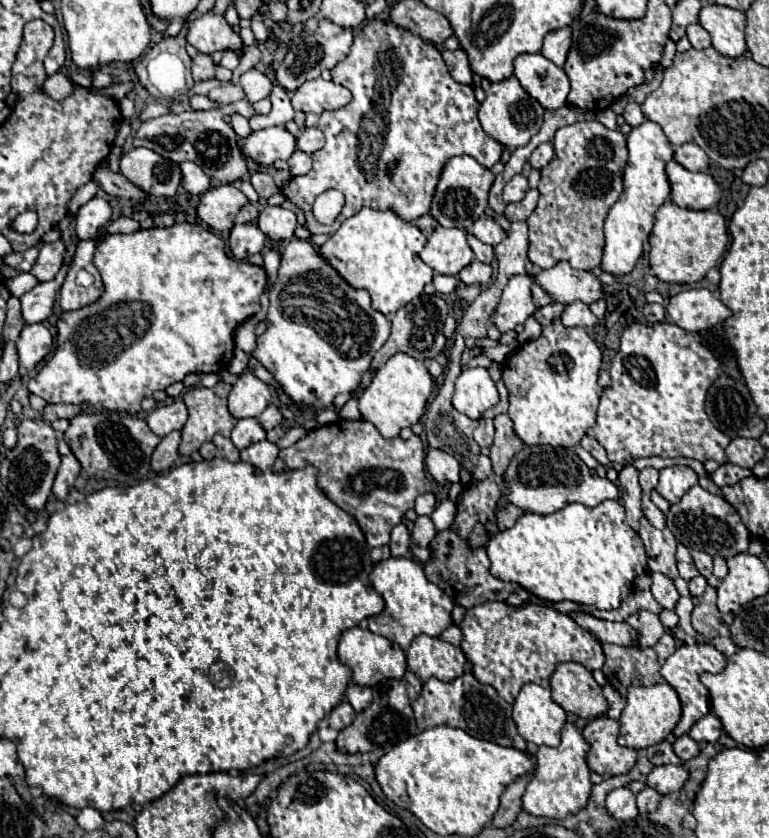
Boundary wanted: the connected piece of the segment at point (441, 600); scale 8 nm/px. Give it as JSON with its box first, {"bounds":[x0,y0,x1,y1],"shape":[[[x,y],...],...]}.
{"bounds":[368,558,454,650],"shape":[[[412,558],[380,560],[378,564],[374,564],[368,580],[386,602],[386,608],[378,616],[374,616],[378,624],[378,634],[398,644],[402,650],[406,650],[416,636],[420,634],[440,636],[452,624],[452,608],[454,608],[452,598],[448,598],[444,590],[440,590],[426,578],[422,566],[416,560]]]}

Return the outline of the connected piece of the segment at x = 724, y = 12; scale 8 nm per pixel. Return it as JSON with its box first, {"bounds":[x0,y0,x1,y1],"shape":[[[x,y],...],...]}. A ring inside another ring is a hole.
{"bounds":[698,6,746,58],"shape":[[[704,6],[698,16],[700,26],[710,34],[712,46],[730,58],[738,58],[746,52],[744,24],[746,16],[740,10],[728,6]]]}

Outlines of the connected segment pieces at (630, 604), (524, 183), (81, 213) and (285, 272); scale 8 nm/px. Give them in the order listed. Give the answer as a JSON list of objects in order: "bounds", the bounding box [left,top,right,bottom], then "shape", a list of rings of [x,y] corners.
[{"bounds":[578,588,663,622],"shape":[[[638,588],[624,600],[624,604],[622,604],[618,610],[598,610],[598,608],[586,606],[586,604],[578,604],[578,608],[590,612],[590,614],[596,616],[596,618],[616,622],[621,622],[624,618],[628,618],[630,614],[634,614],[634,612],[640,610],[651,611],[655,614],[659,614],[663,610],[650,590],[638,590]]]},{"bounds":[504,174,528,204],"shape":[[[516,174],[506,186],[504,186],[504,202],[512,204],[512,202],[520,202],[524,198],[524,194],[528,192],[528,178],[524,178],[522,174]]]},{"bounds":[76,198,112,240],"shape":[[[92,198],[84,206],[80,206],[76,214],[76,234],[80,240],[96,238],[98,232],[110,222],[112,208],[102,198]]]},{"bounds":[254,238,390,410],"shape":[[[294,238],[282,254],[278,282],[270,290],[270,308],[266,314],[266,332],[256,338],[254,358],[274,376],[280,384],[282,392],[296,404],[296,406],[312,406],[316,410],[328,408],[338,394],[346,394],[356,390],[364,372],[370,366],[372,356],[382,348],[390,334],[390,322],[384,314],[372,308],[370,296],[366,290],[352,290],[318,256],[318,250],[308,240]]]}]

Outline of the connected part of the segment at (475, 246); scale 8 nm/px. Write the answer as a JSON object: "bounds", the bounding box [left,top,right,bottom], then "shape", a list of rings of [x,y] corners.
{"bounds":[466,234,494,264],"shape":[[[466,234],[466,238],[468,238],[470,248],[472,248],[474,254],[476,254],[476,260],[480,260],[480,262],[484,262],[484,264],[490,264],[490,262],[494,260],[494,248],[492,248],[492,246],[480,242],[480,240],[478,240],[476,236],[472,236],[472,234]]]}

